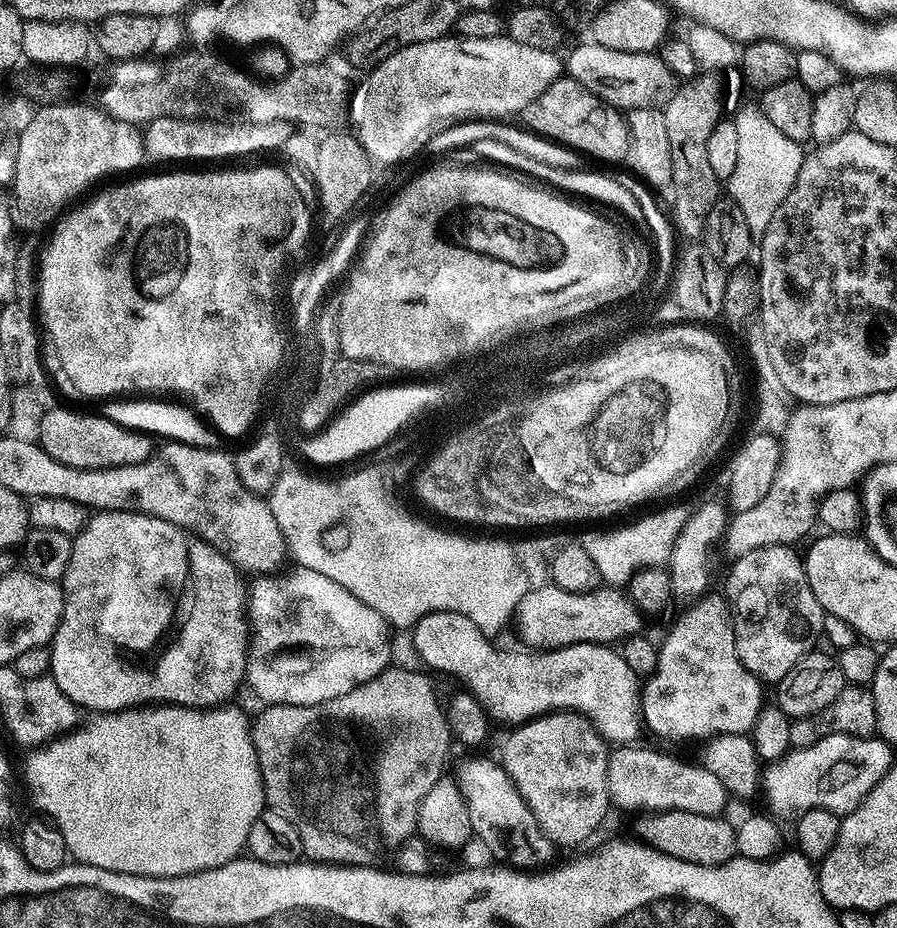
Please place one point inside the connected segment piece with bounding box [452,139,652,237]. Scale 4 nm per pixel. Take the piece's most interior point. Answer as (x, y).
(596, 186)

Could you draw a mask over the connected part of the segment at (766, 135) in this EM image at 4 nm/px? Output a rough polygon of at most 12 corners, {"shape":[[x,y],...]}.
{"shape":[[759,107],[735,113],[726,192],[766,234],[806,152]]}

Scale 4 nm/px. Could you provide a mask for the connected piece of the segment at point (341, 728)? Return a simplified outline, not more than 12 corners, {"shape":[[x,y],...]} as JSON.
{"shape":[[389,666],[321,704],[261,707],[265,805],[293,826],[344,810],[416,832],[445,775],[429,673]]}

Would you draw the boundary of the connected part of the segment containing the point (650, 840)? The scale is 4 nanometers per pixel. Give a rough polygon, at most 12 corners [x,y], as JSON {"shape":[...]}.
{"shape":[[720,816],[635,817],[649,848],[698,866],[736,856],[736,830]]}

